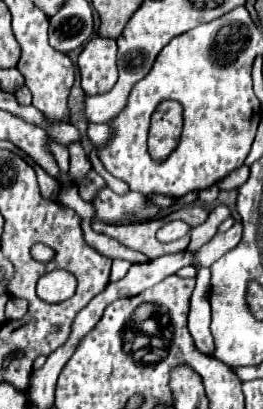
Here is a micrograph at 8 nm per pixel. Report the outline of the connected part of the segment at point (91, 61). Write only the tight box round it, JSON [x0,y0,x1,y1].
[79,35,117,96]

